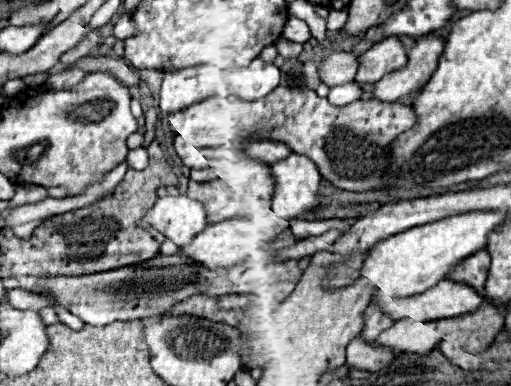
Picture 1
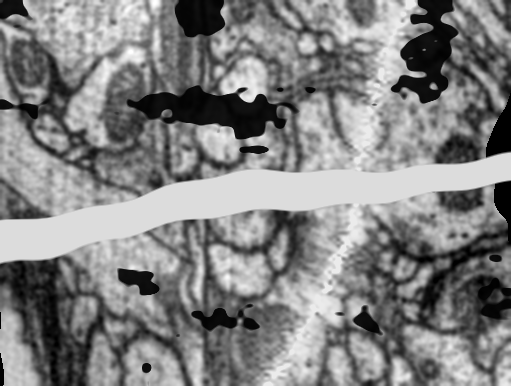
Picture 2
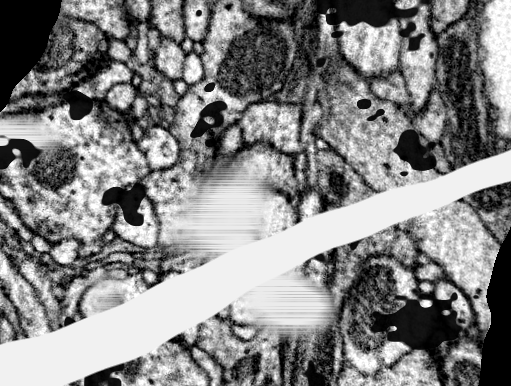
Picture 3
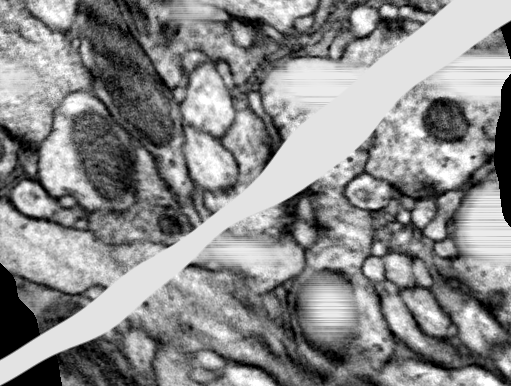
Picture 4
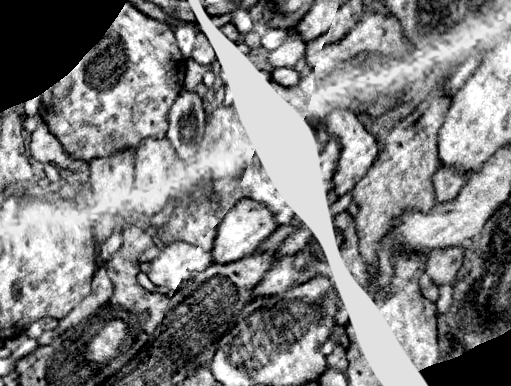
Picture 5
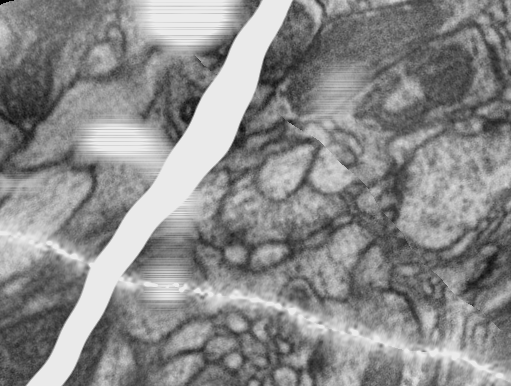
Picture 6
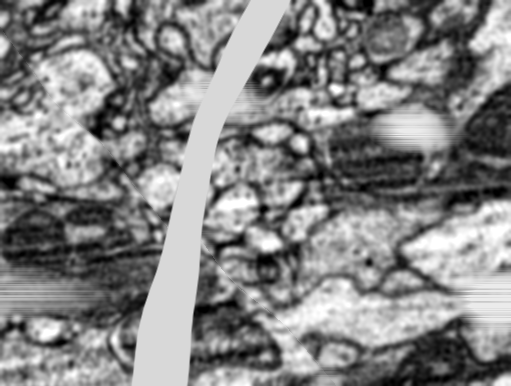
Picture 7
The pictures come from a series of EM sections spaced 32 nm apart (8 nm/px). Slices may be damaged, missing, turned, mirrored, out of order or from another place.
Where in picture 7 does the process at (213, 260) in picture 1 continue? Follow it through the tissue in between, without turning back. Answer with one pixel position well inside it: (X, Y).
(234, 208)

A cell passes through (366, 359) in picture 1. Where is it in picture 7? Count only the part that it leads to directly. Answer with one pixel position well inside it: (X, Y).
(336, 356)

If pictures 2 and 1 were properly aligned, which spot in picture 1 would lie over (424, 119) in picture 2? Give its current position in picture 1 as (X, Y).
(186, 30)

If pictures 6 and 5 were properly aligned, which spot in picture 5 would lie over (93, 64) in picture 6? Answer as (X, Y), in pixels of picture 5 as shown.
(449, 262)

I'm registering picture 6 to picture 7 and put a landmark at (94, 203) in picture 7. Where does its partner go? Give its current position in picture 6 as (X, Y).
(404, 132)

